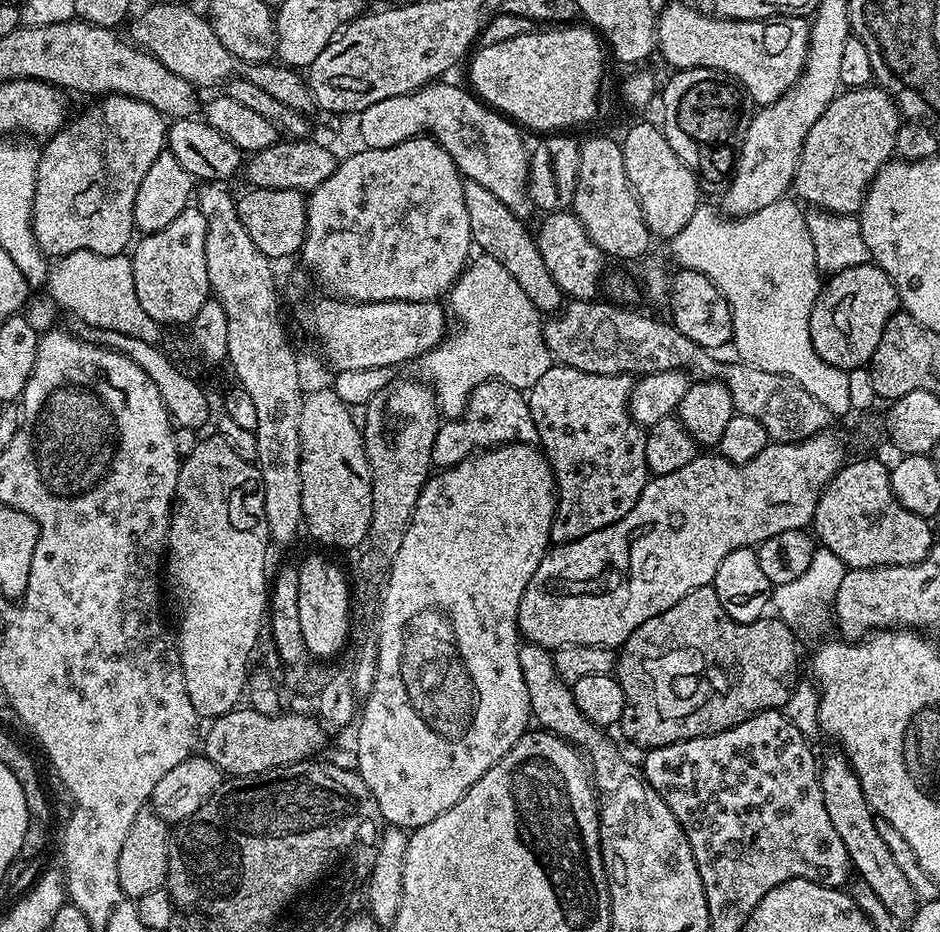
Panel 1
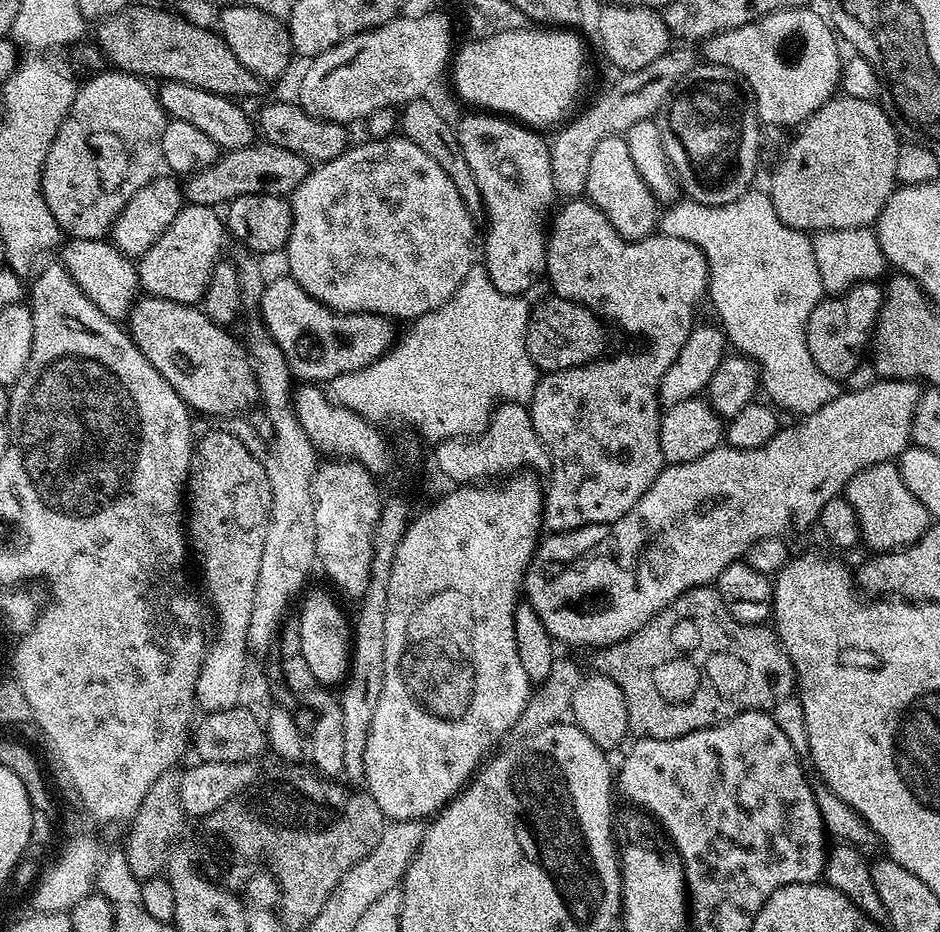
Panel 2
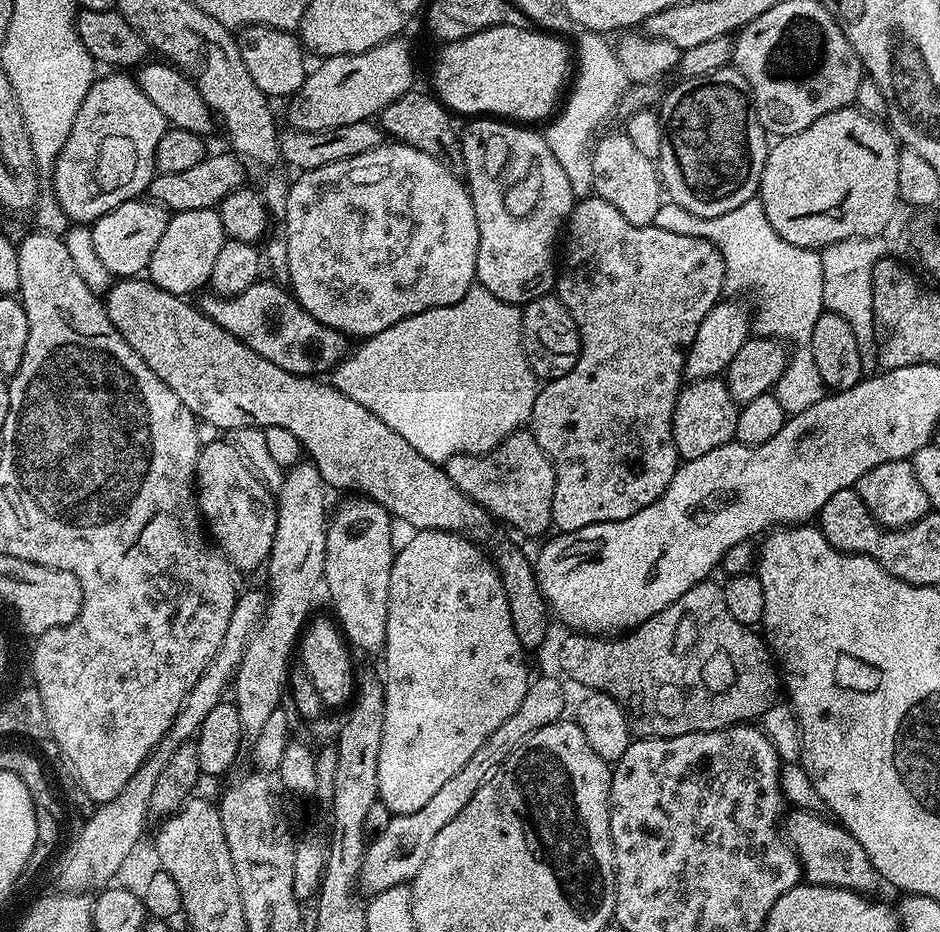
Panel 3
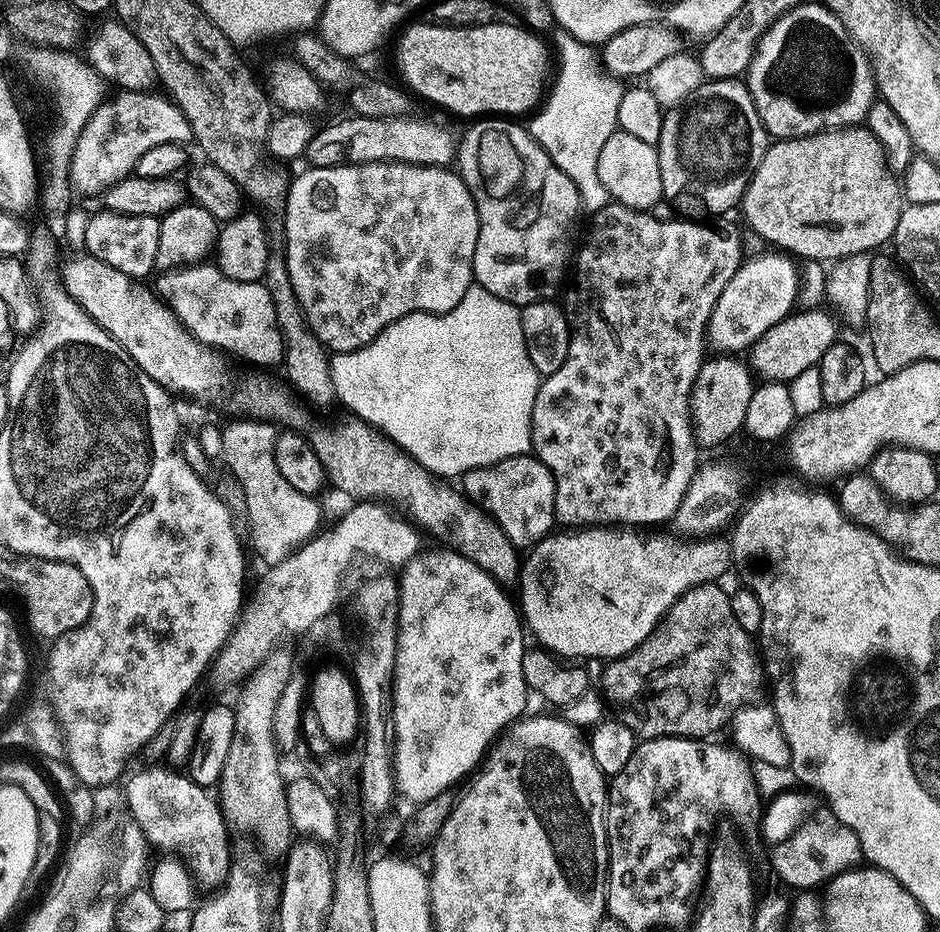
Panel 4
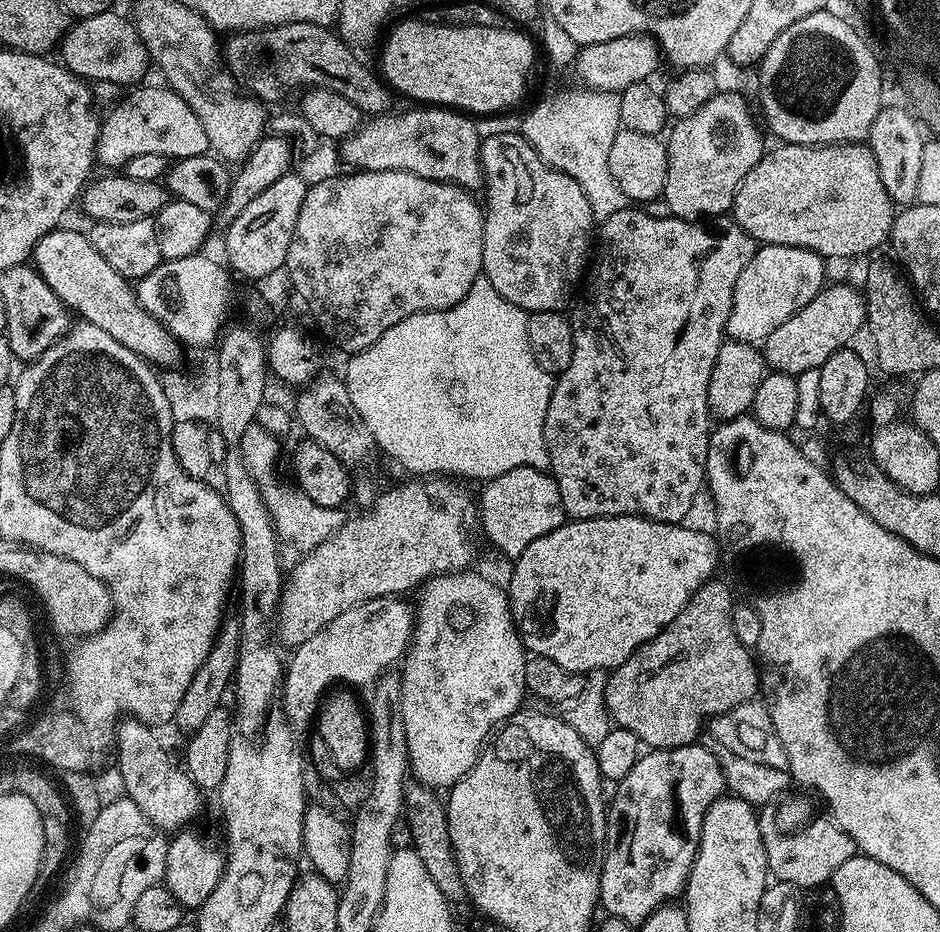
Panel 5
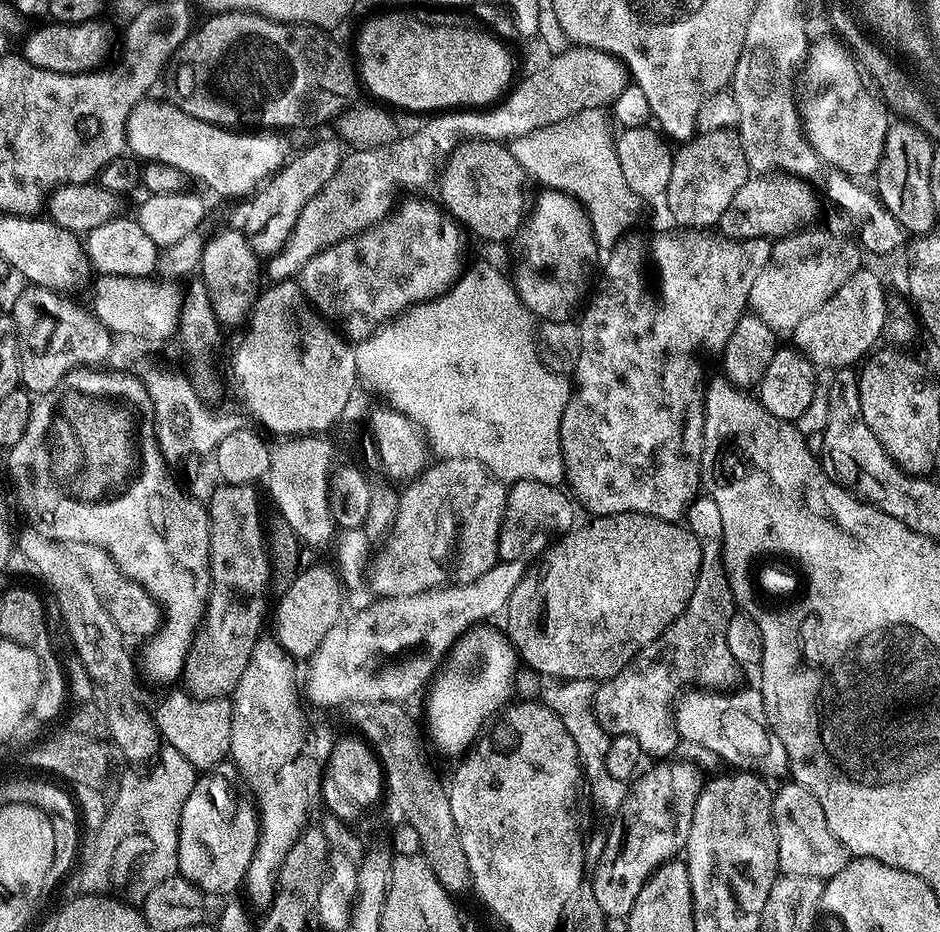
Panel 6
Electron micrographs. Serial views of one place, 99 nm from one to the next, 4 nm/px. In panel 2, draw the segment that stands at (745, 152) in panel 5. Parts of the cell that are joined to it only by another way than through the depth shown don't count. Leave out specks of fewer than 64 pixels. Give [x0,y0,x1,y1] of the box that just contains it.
[658,62,762,208]

